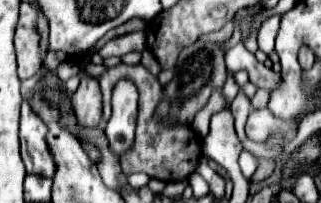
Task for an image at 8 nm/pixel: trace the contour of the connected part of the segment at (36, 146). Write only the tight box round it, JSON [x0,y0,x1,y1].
[19,102,55,176]

